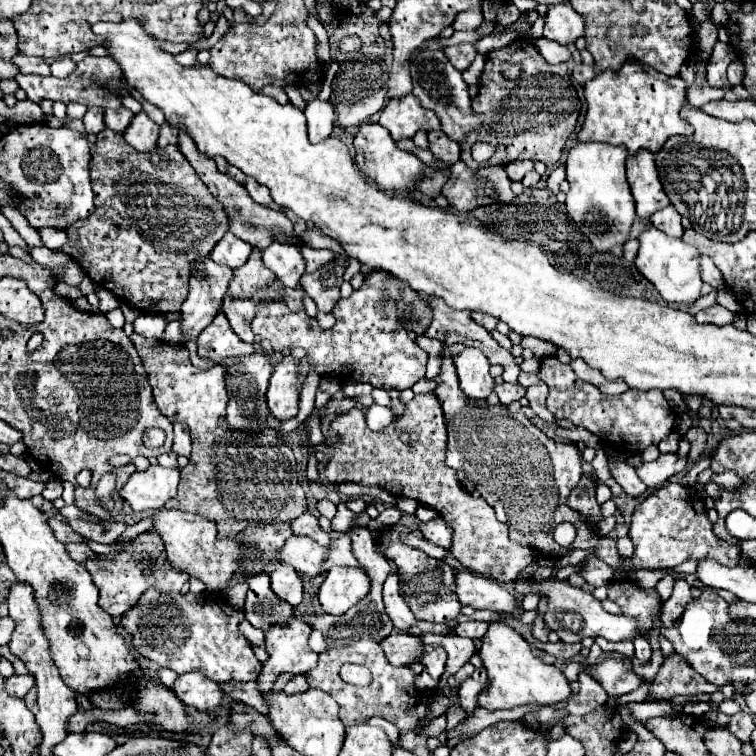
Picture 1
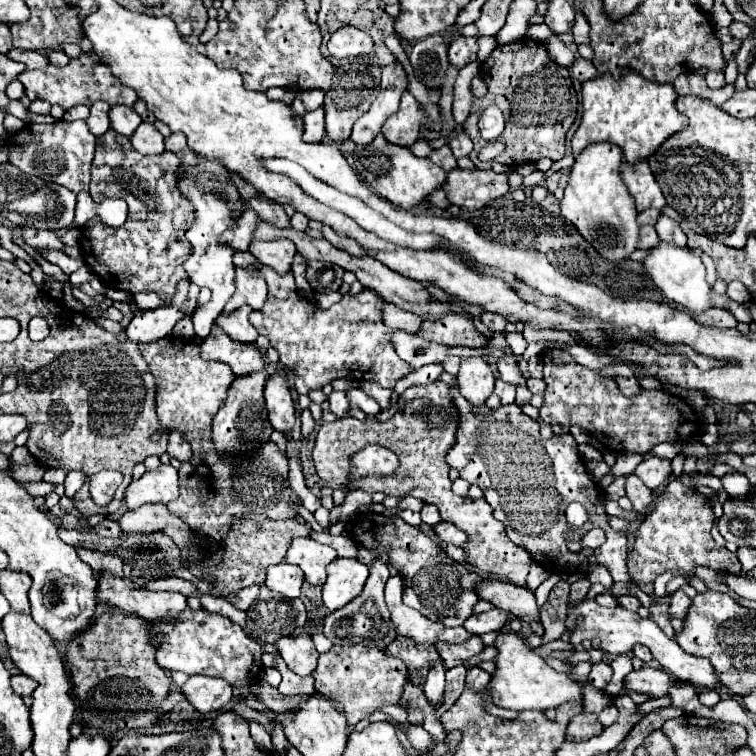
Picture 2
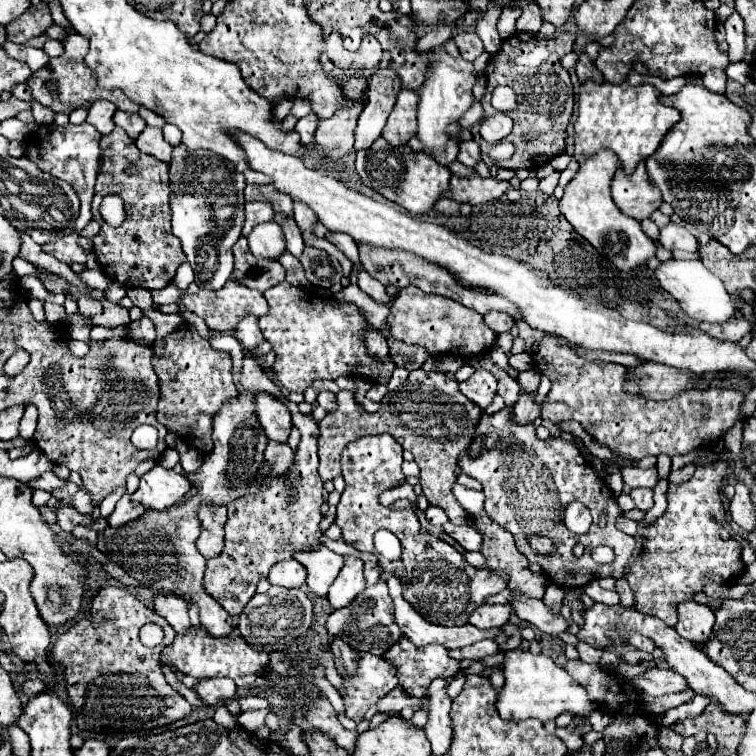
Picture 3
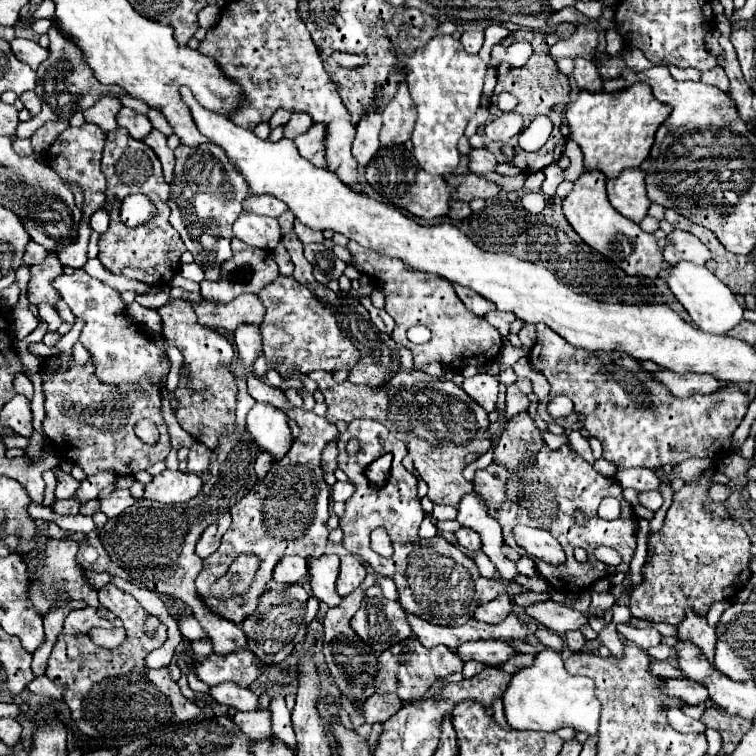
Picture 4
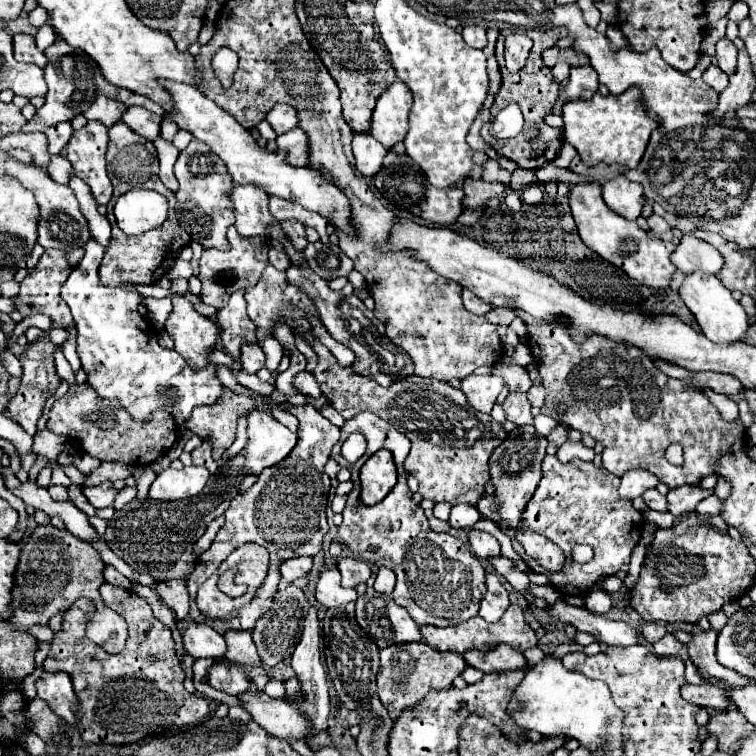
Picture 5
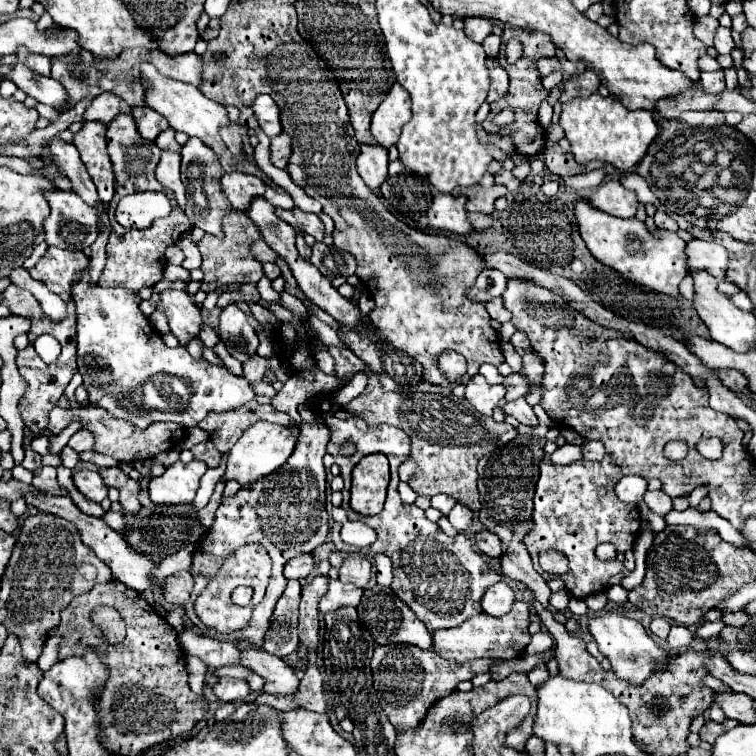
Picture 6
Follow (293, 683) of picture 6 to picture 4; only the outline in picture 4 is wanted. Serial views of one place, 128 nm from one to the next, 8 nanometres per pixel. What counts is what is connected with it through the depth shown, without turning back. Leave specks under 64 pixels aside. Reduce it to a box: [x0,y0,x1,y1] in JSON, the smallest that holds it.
[100,430,260,654]

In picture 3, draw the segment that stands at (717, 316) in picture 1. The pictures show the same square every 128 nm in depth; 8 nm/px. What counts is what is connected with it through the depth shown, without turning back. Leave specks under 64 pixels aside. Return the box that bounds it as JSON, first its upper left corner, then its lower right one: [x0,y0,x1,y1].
[698,318,750,342]

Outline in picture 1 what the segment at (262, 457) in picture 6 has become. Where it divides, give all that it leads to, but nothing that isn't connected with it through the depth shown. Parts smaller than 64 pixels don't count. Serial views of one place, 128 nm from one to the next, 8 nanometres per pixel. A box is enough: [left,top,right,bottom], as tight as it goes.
[268,354,300,420]

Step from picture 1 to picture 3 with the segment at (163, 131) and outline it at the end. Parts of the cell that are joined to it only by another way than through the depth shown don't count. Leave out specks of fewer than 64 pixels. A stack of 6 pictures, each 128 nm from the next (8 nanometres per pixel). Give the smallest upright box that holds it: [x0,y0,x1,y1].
[170,144,244,290]

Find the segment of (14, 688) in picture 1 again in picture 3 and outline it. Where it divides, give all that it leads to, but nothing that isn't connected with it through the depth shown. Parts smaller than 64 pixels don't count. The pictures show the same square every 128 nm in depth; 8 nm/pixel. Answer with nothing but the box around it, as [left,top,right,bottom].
[22,678,44,696]

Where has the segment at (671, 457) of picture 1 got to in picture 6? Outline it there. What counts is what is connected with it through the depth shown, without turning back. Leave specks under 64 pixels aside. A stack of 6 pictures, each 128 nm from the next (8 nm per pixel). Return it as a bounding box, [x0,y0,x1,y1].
[616,476,648,504]

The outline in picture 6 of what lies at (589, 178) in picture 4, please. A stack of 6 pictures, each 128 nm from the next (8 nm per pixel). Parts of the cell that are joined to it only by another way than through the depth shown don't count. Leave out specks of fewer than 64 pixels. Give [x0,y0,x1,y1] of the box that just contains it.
[574,200,688,298]

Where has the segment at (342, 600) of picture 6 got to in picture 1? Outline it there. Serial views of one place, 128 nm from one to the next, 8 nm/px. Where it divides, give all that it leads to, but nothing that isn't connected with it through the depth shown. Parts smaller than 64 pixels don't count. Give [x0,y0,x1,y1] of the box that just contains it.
[280,536,326,576]

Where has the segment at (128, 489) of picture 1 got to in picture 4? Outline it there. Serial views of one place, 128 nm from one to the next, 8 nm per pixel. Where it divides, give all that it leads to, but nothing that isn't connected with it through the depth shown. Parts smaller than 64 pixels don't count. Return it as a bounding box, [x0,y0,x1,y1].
[144,470,202,504]

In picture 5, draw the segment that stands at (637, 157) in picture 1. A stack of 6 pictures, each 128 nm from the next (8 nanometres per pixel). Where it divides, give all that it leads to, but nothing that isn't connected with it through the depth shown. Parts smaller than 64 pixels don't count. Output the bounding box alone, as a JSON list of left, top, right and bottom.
[602,176,646,220]

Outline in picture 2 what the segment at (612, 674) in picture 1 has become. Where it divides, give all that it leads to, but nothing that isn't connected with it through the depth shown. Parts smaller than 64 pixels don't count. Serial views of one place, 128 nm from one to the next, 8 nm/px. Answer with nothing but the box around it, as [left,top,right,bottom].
[624,668,672,698]

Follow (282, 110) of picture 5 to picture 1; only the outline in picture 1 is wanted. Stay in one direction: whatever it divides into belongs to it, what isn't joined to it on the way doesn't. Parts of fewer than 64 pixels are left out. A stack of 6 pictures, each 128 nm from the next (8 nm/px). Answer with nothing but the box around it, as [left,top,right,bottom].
[304,100,334,142]

